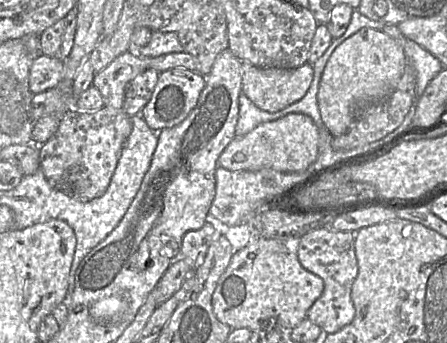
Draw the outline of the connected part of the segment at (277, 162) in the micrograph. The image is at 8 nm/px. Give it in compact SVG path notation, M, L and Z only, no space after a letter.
M289 113L274 121L258 125L246 135L234 137L218 158L218 166L231 171L273 169L300 172L309 168L318 155L319 129L302 113Z

